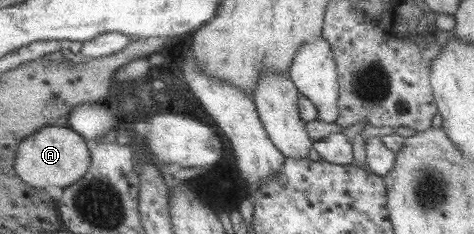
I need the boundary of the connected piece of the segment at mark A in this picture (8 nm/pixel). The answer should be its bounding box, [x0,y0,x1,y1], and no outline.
[17,122,93,192]

